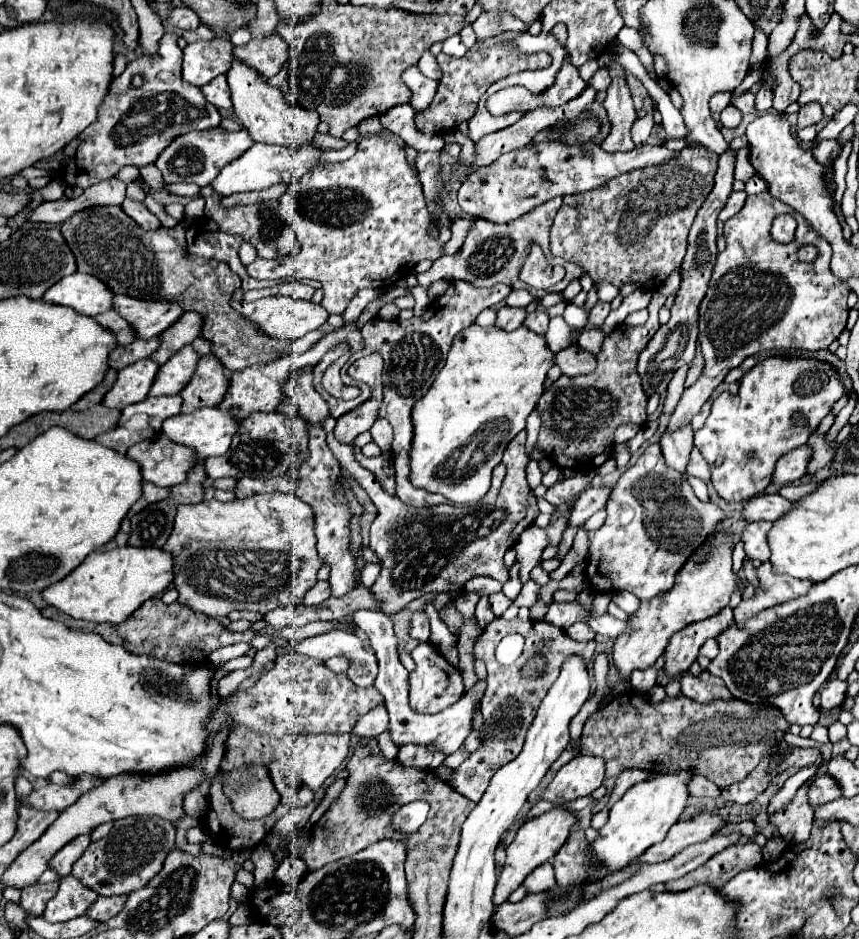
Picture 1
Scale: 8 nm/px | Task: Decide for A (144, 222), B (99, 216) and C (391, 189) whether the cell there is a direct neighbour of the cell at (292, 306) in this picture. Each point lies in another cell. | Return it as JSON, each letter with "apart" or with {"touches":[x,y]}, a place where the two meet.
{"A":"apart","B":{"touches":[262,329]},"C":{"touches":[324,308]}}

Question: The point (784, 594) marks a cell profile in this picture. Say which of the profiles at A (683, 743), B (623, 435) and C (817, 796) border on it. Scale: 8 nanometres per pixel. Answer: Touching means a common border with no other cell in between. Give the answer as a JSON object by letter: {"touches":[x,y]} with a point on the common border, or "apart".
{"A":"apart","B":"apart","C":"apart"}

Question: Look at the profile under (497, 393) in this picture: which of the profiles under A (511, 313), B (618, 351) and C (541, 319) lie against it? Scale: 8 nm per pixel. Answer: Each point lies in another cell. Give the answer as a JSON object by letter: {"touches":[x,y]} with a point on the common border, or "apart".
{"A":{"touches":[506,329]},"B":{"touches":[540,397]},"C":{"touches":[532,331]}}

